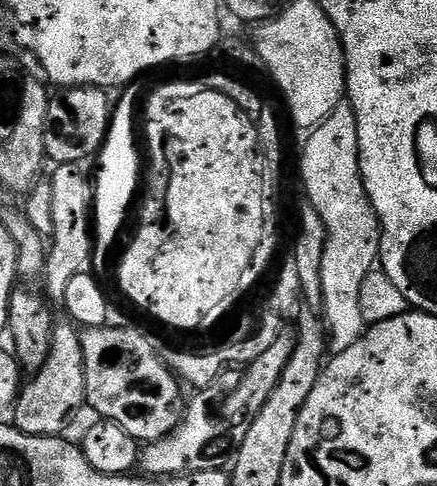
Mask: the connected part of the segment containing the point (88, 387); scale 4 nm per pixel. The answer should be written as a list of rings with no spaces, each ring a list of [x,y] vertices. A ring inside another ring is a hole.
[[[109,324],[81,329],[79,336],[84,357],[84,397],[87,405],[100,413],[97,415],[101,419],[118,423],[141,444],[157,442],[181,425],[186,409],[185,399],[180,399],[181,383],[159,357],[156,359],[156,350],[142,331]]]

